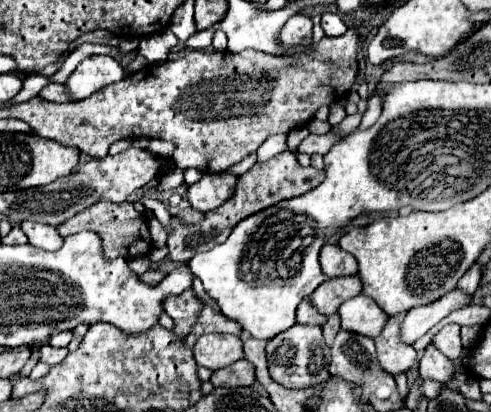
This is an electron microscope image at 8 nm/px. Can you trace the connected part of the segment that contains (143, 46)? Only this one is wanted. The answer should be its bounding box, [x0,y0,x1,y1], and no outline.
[137,30,179,64]

